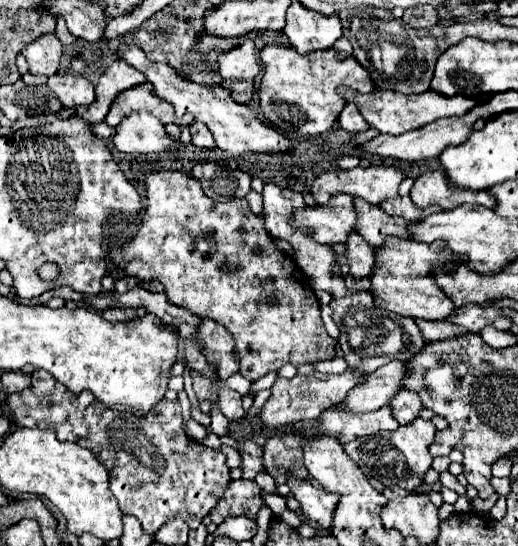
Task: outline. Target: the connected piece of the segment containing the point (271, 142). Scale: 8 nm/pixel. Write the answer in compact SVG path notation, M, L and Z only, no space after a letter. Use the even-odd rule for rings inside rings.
M121 44L115 54L119 60L127 60L127 64L131 64L133 68L139 68L139 72L143 72L147 82L153 84L159 98L163 98L175 106L175 112L179 114L179 118L183 114L191 114L193 118L201 120L213 134L217 148L221 148L233 156L241 156L241 154L249 154L249 152L285 152L291 148L291 142L287 138L283 138L279 132L275 132L273 128L263 124L257 110L253 110L245 104L233 102L229 92L223 86L203 86L203 84L183 80L169 64L157 64L157 62L149 60L141 48L135 48L135 44Z

